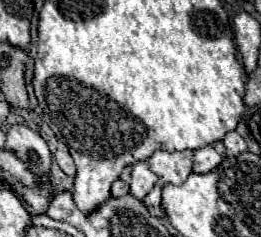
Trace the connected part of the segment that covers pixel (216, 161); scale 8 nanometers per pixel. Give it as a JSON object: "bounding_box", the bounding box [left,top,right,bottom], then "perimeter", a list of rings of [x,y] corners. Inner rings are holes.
{"bounding_box":[193,146,223,174],"perimeter":[[[213,146],[193,150],[193,172],[197,172],[197,174],[211,172],[213,168],[217,168],[221,164],[221,160],[223,160],[223,156],[217,154]]]}

